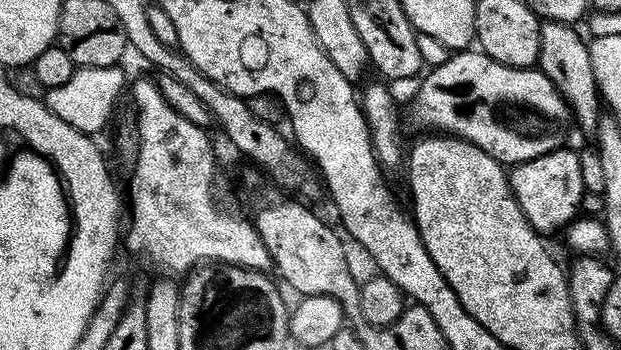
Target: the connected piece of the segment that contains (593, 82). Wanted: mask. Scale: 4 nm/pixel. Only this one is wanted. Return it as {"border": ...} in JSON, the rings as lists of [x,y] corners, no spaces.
{"border":[[[545,20],[539,34],[539,58],[536,67],[561,92],[567,101],[572,115],[581,123],[581,128],[589,134],[596,133],[598,123],[603,115],[603,100],[599,95],[595,70],[591,66],[591,54],[586,37],[577,33],[578,29],[571,24],[564,24],[558,20]]]}

